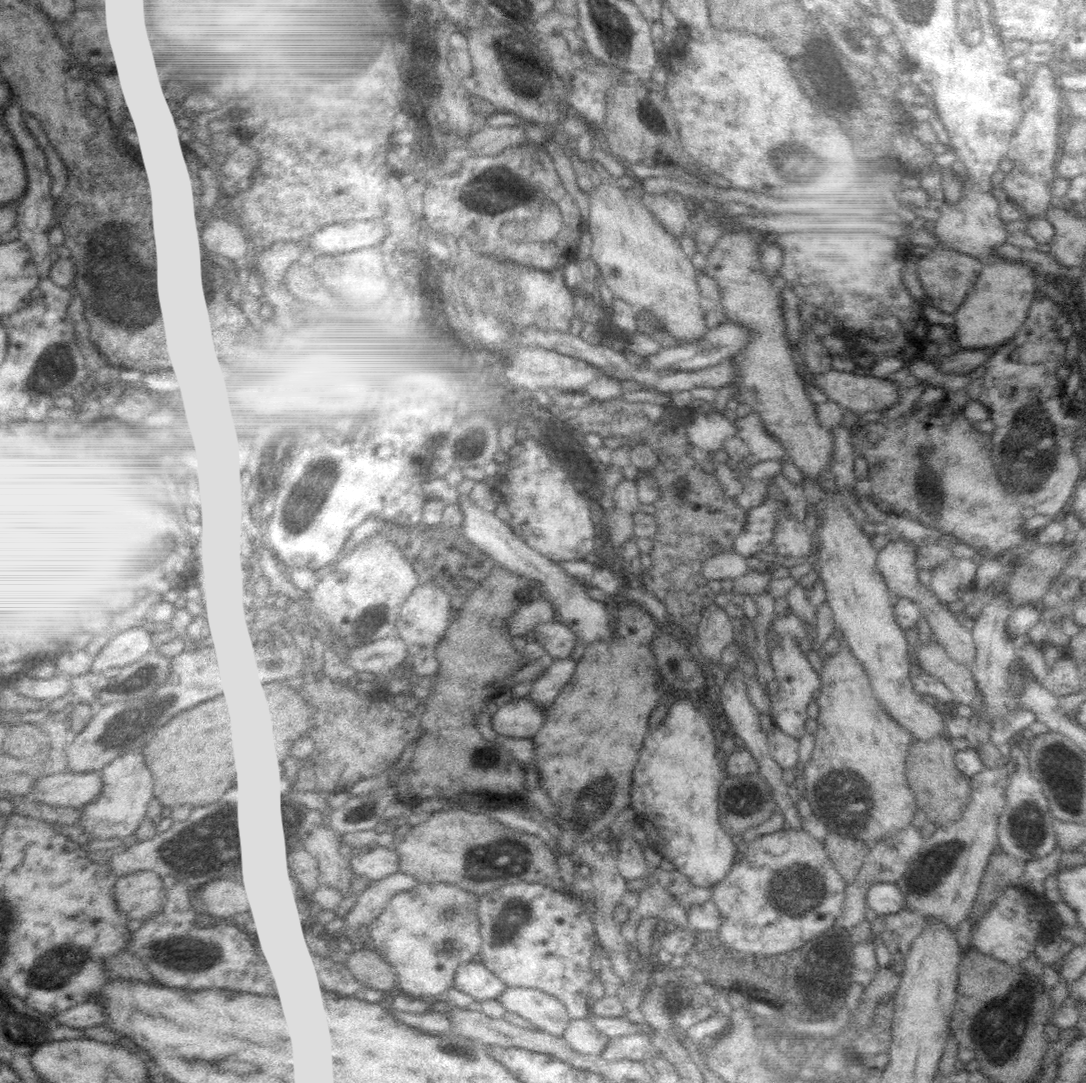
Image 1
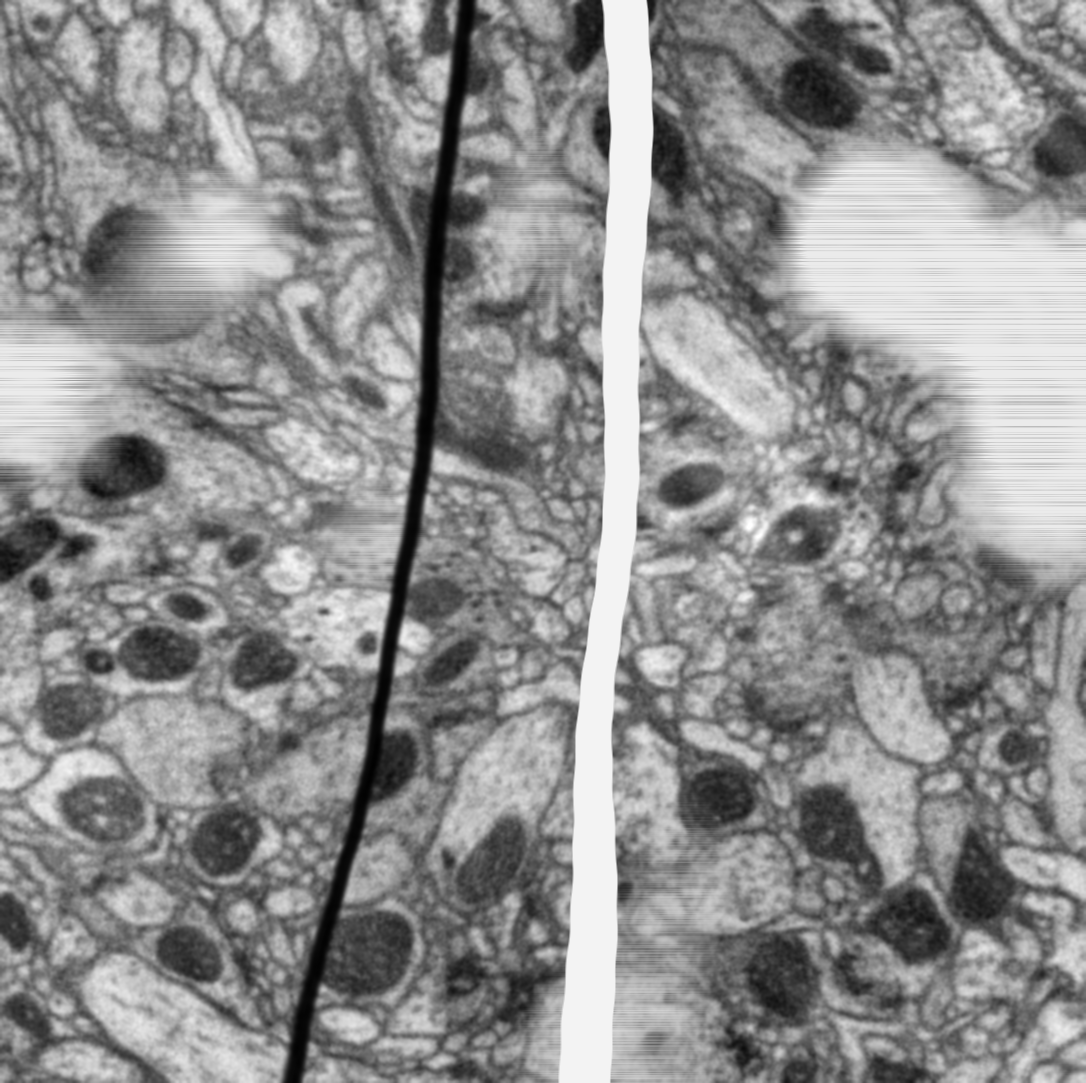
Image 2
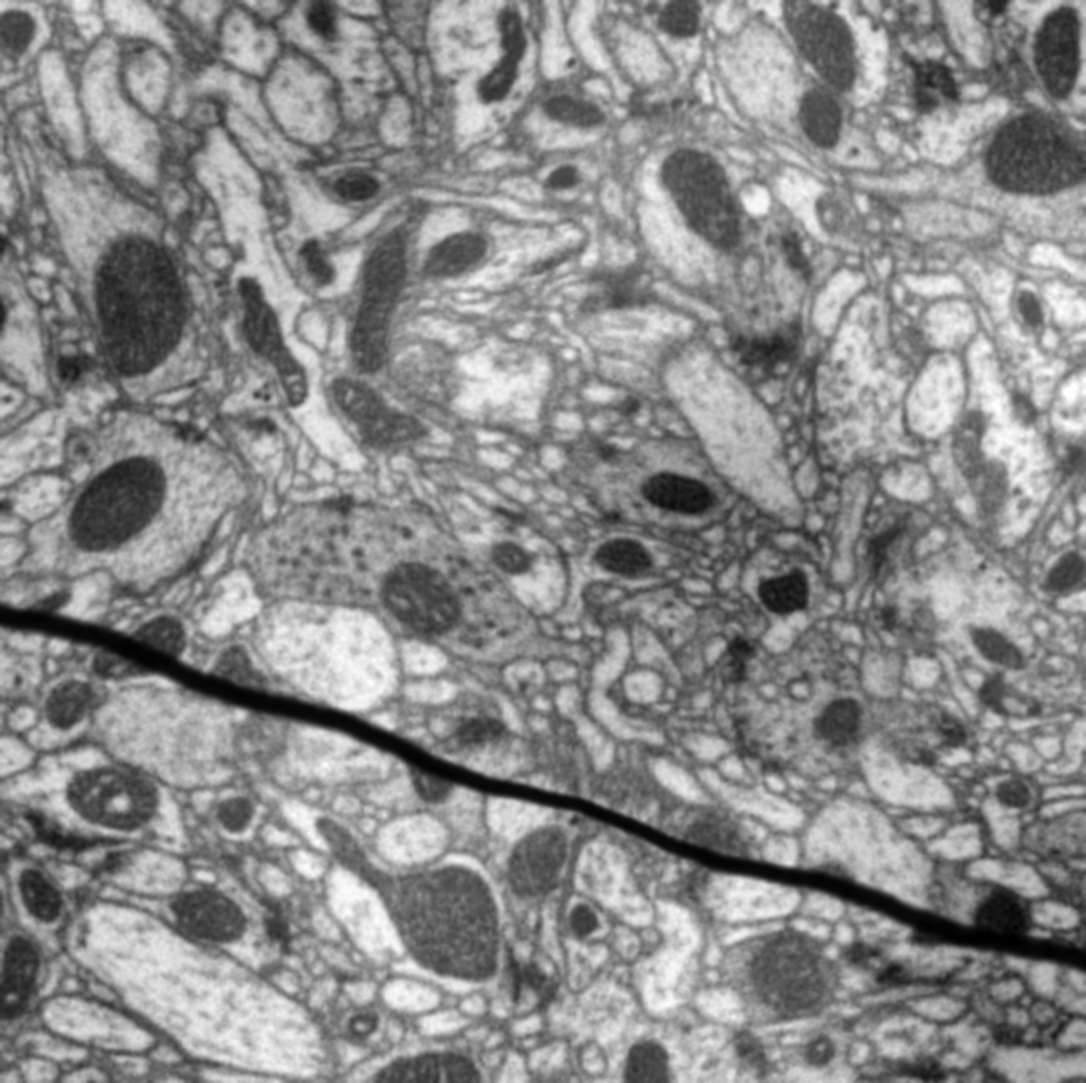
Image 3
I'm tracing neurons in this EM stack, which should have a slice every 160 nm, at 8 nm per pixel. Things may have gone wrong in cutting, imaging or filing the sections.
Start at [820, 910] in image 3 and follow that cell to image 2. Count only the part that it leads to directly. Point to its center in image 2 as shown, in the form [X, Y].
[810, 902]

